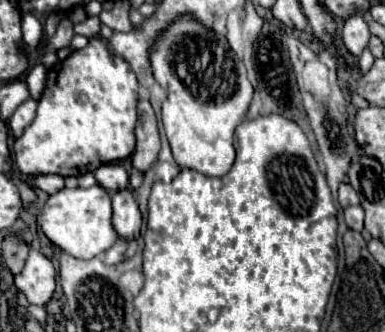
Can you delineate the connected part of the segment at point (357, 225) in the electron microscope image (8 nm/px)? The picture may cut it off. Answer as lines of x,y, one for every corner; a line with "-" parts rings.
347,207
345,209
345,223
349,225
349,229
361,231
363,229
363,211
361,211
361,207

